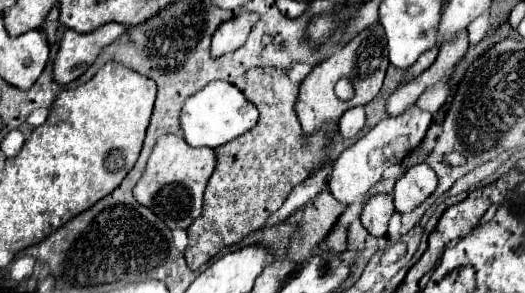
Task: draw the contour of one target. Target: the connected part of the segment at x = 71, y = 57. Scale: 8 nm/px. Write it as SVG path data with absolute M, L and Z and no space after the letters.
M118 22L104 24L94 32L80 34L74 30L66 30L60 50L54 64L54 78L60 84L68 84L80 78L98 58L98 54L112 42L116 42L122 34L126 34L126 26Z

